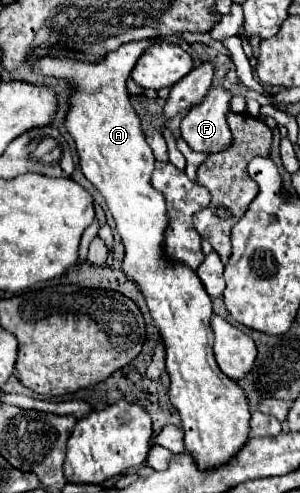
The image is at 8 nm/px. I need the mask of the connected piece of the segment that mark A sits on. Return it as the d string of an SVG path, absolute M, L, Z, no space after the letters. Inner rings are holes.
M153 39L145 41L133 41L121 45L117 51L109 53L97 63L81 63L73 59L61 59L53 55L45 55L35 61L33 71L39 75L49 75L57 79L65 79L69 85L73 85L75 93L71 95L69 101L69 111L65 115L65 129L73 137L77 155L79 155L79 165L83 175L97 187L97 191L105 197L105 203L117 223L117 231L121 235L121 241L125 245L125 261L123 261L123 273L131 277L143 291L147 299L147 307L151 311L151 317L163 337L165 351L167 351L167 373L171 377L171 387L169 387L169 397L171 403L177 407L181 421L183 421L183 431L185 431L185 449L197 459L199 467L215 467L225 461L229 461L249 439L249 419L251 411L245 399L245 393L237 387L233 379L229 379L215 363L213 359L213 331L209 327L209 319L213 315L211 309L211 297L203 289L201 281L197 279L195 271L181 263L173 263L165 259L163 253L163 231L167 227L167 207L165 207L165 197L149 187L151 171L155 167L155 157L151 147L145 141L145 133L141 129L141 121L127 99L127 89L125 81L141 57L141 53L155 43Z

